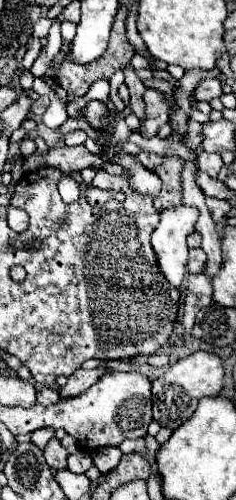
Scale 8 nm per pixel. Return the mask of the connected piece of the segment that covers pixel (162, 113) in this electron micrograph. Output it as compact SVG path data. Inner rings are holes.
M145 90L145 122L141 124L139 132L143 138L153 138L157 130L169 122L169 108L163 100L163 94L157 90Z

